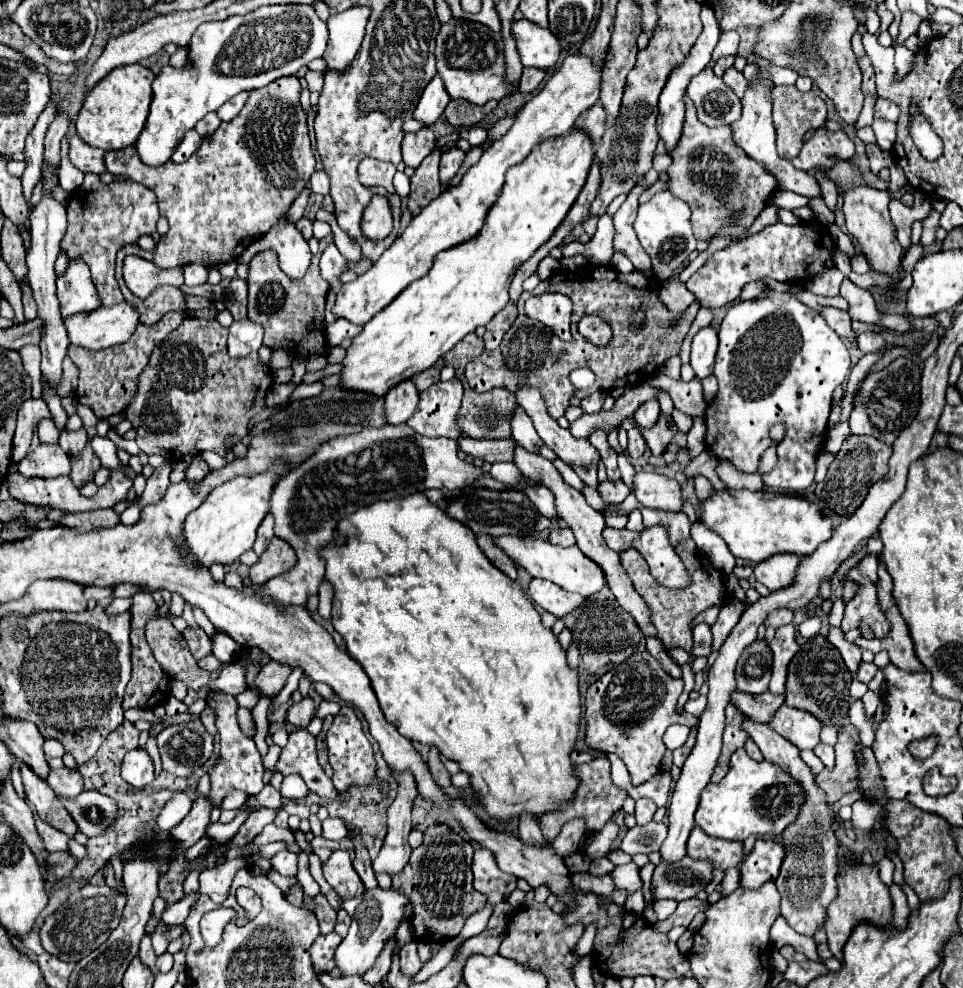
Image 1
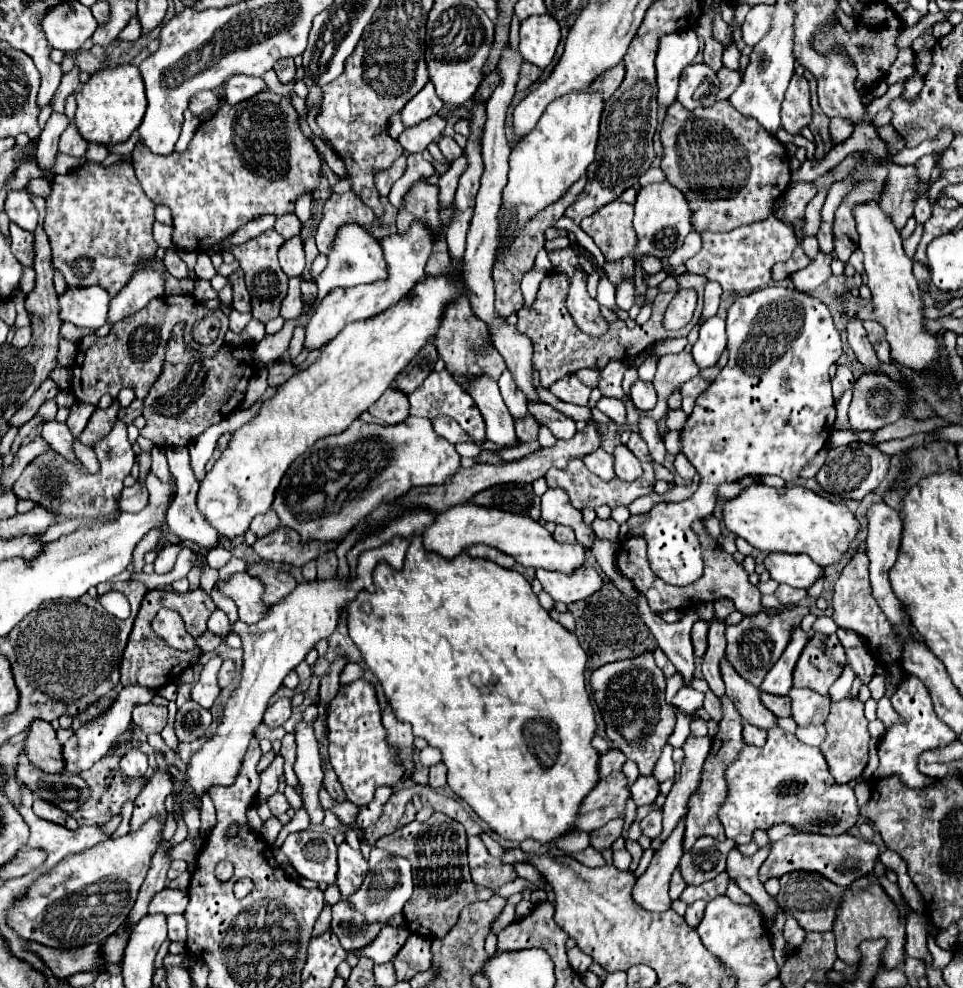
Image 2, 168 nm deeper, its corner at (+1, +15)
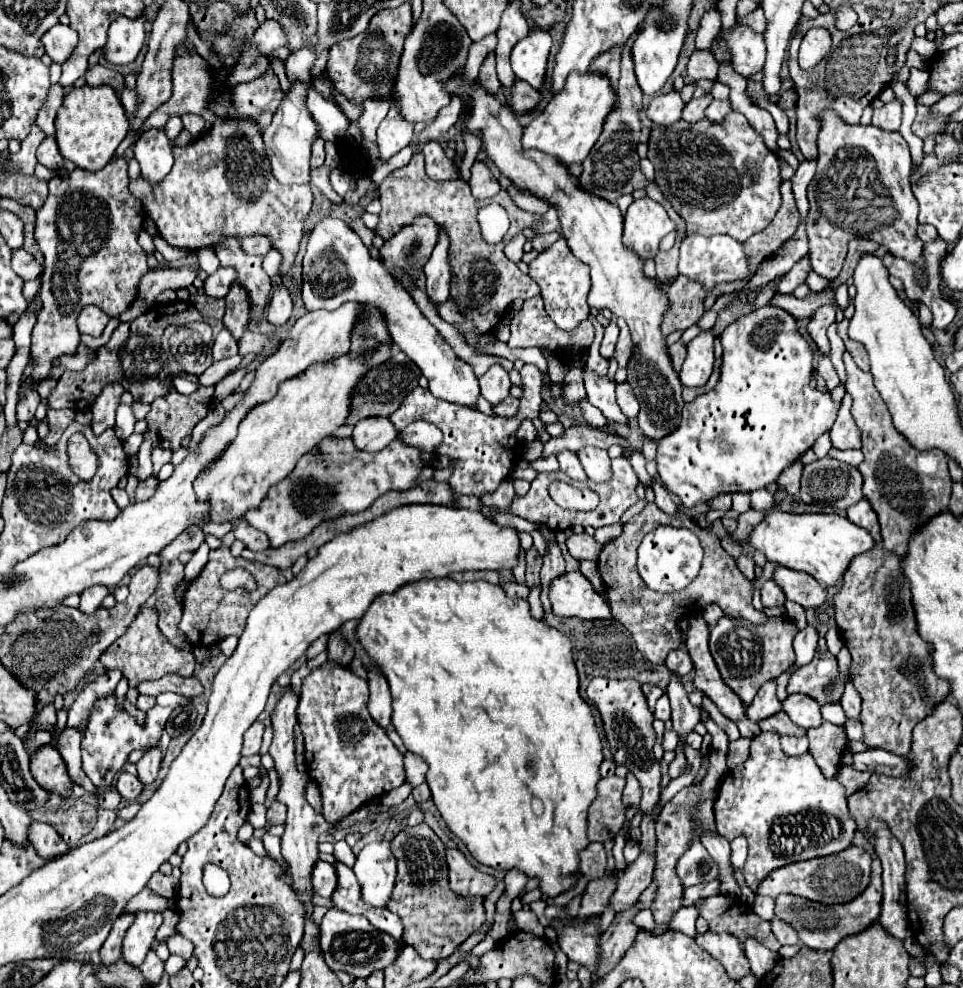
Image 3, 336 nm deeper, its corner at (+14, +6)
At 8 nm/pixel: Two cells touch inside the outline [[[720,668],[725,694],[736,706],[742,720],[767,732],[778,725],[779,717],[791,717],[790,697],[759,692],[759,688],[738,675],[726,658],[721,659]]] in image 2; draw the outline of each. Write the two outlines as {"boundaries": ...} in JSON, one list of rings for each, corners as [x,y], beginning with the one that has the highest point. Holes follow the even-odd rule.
{"boundaries":[[[[726,658],[721,659],[720,668],[725,683],[725,694],[736,706],[742,720],[766,732],[775,728],[779,717],[775,717],[774,713],[760,702],[759,688],[740,677]]],[[[759,692],[760,702],[774,713],[775,717],[791,717],[791,699],[788,696],[774,696],[771,693]]]]}

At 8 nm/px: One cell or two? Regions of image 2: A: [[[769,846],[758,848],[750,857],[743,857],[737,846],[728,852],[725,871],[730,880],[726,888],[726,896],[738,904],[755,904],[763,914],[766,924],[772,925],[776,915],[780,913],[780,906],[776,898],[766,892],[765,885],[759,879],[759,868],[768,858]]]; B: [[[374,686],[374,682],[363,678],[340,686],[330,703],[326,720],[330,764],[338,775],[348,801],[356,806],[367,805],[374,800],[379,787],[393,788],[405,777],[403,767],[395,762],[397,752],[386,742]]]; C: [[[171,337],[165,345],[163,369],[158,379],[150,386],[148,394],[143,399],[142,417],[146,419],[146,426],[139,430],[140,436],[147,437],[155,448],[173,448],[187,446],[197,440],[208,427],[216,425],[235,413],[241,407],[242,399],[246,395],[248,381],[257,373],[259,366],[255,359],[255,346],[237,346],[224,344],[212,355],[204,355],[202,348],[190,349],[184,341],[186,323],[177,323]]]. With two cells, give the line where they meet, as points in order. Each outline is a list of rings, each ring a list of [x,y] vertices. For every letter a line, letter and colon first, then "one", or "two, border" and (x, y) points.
A: two, border (730, 879), (751, 898), (753, 903)
B: one
C: one

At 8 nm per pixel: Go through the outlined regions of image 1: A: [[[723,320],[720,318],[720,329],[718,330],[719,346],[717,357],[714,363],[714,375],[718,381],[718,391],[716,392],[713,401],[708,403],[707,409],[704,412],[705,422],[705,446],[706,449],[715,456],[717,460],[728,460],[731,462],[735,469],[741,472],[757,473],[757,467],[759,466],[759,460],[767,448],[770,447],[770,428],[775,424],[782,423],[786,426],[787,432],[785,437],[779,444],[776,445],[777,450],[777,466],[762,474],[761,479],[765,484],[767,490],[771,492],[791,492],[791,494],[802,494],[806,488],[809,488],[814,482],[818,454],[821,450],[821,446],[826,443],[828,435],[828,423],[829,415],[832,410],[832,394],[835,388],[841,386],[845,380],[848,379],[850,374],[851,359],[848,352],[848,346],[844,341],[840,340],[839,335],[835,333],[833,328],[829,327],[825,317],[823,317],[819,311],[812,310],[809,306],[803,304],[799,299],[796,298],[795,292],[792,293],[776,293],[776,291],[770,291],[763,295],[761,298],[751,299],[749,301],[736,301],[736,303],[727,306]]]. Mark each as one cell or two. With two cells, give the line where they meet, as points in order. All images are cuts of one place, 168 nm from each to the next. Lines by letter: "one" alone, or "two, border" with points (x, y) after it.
A: one

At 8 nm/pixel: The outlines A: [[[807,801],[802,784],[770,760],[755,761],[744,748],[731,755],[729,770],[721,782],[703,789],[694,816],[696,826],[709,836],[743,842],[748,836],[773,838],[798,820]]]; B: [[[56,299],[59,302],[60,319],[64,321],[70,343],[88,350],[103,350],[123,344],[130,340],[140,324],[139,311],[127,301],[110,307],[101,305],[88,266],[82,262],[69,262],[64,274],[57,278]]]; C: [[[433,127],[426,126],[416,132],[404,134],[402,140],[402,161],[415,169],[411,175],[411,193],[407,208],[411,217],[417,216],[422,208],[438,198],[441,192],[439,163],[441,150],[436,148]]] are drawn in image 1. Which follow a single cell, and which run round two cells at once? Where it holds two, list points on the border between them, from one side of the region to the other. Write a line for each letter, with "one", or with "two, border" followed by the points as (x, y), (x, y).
A: one
B: two, border (102, 305), (88, 314), (76, 314), (64, 321)
C: two, border (436, 148), (425, 158), (415, 169)

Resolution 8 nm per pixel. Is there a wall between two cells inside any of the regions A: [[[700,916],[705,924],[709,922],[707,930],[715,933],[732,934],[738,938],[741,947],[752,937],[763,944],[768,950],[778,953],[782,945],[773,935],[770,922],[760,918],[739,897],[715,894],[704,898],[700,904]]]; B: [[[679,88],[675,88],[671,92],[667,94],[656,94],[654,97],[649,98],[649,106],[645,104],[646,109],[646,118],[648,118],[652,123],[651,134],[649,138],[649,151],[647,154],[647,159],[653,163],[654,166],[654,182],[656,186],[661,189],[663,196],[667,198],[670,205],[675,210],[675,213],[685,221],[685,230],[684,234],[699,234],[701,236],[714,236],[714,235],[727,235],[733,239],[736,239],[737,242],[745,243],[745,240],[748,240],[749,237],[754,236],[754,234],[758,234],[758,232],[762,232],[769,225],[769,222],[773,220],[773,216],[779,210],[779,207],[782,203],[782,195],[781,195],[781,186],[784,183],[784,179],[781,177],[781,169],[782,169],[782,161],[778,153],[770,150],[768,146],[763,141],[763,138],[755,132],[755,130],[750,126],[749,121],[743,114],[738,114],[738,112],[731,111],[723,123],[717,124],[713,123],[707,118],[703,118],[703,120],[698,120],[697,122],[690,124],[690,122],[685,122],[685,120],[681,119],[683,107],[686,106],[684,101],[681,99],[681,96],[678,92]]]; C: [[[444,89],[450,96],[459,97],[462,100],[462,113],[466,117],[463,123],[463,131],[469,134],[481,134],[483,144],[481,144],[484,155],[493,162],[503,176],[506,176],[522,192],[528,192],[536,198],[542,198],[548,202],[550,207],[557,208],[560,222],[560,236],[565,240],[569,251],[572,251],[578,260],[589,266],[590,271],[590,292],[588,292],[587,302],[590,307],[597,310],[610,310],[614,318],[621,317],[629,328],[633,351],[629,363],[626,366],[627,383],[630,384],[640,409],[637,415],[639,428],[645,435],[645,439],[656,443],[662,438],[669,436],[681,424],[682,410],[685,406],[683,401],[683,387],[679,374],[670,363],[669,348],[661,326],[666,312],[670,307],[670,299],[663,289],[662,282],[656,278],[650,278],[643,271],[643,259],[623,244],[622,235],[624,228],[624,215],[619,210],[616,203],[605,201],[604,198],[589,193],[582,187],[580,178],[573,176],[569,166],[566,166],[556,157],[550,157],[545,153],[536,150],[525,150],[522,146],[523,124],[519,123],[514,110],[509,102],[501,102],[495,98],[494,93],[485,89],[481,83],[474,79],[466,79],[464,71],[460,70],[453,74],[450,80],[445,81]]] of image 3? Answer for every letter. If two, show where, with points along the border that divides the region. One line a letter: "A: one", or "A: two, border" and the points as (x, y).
A: one
B: two, border (680, 119), (670, 125), (652, 125)
C: one

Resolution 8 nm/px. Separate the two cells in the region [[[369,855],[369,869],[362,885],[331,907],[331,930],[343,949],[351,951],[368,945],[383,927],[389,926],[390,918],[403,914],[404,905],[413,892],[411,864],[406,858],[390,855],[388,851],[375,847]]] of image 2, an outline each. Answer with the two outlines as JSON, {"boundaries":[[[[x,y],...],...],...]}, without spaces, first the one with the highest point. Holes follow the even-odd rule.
{"boundaries":[[[[375,847],[369,855],[369,869],[362,885],[350,896],[345,897],[345,901],[363,913],[366,925],[377,924],[383,928],[389,926],[390,918],[403,914],[404,905],[412,896],[413,874],[411,864],[406,858],[390,855],[388,851]]],[[[343,899],[331,907],[331,930],[343,949],[353,951],[368,945],[382,927],[377,924],[366,925],[363,913]]]]}

